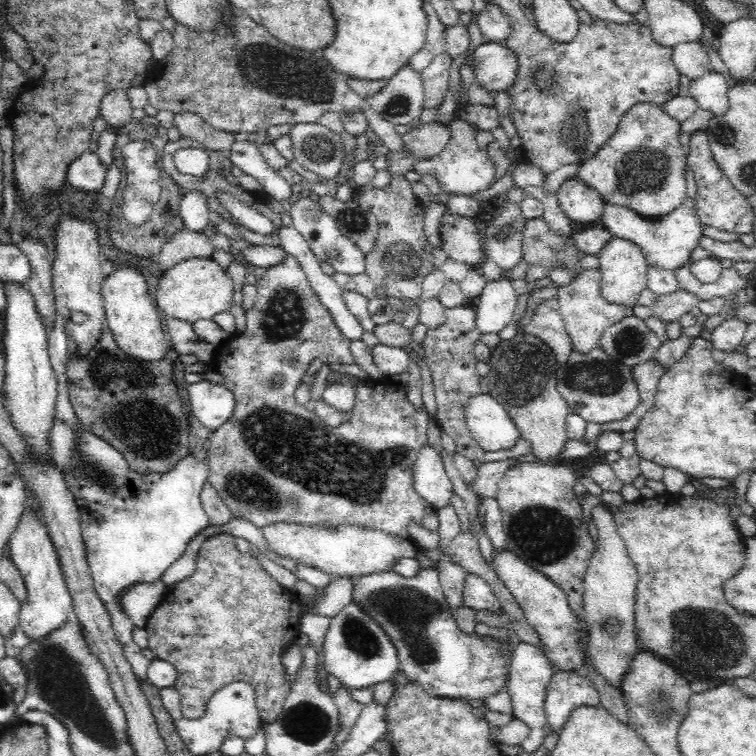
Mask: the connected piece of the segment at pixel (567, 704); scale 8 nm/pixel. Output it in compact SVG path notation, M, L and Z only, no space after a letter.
M555 672L546 690L544 703L546 723L552 728L553 732L559 733L562 730L562 726L568 721L573 710L580 708L580 706L598 706L599 702L600 695L598 691L590 682L582 678L579 673Z

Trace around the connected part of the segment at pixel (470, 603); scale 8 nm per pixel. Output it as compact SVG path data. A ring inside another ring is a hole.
M467 573L463 590L463 605L473 610L487 610L499 616L503 607L496 598L491 586L475 574Z

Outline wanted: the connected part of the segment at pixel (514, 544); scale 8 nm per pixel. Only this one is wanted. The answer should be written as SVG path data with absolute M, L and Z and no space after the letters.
M521 462L510 467L500 479L495 499L502 511L507 547L530 568L544 574L566 593L568 605L583 620L583 582L594 554L594 542L587 529L588 519L582 513L579 496L574 493L574 471L559 462Z

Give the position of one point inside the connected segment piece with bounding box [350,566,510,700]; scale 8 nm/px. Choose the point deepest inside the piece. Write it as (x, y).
(432, 651)

